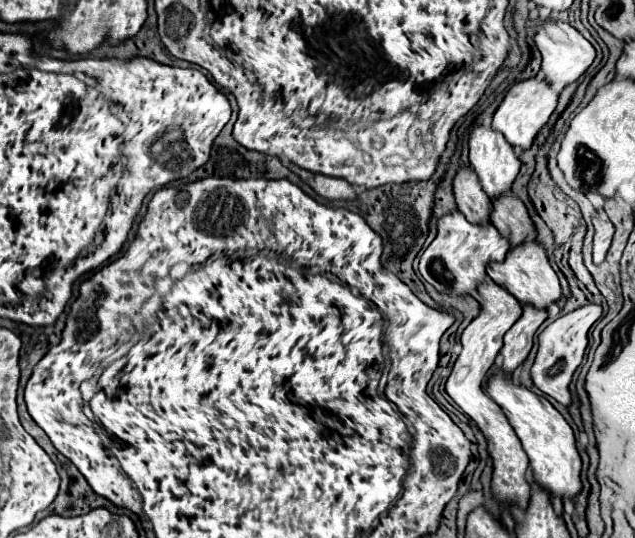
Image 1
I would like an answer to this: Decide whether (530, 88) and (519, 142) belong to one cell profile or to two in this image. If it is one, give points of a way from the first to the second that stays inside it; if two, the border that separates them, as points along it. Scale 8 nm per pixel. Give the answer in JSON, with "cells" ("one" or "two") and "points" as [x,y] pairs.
{"cells":"one","points":[[521,140]]}

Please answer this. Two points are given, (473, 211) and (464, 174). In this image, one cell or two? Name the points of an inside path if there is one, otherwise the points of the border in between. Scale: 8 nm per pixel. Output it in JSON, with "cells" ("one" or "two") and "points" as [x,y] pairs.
{"cells":"one","points":[[476,202]]}

